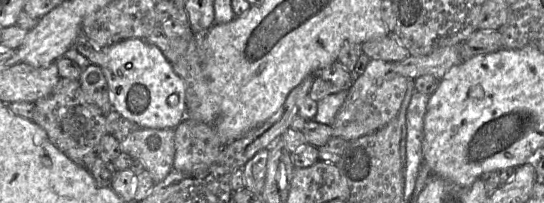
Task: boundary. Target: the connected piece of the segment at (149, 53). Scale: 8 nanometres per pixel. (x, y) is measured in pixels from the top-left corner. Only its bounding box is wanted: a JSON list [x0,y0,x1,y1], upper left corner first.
[101,38,187,129]

